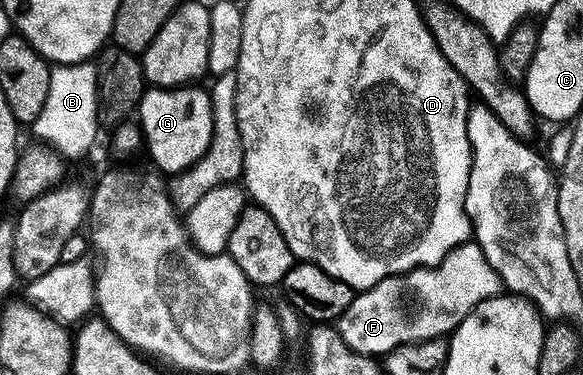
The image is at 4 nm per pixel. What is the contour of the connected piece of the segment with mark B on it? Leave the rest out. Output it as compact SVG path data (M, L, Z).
M91 62L79 66L55 66L51 72L49 101L33 127L38 141L63 155L64 159L83 158L101 135L99 124L99 72Z

